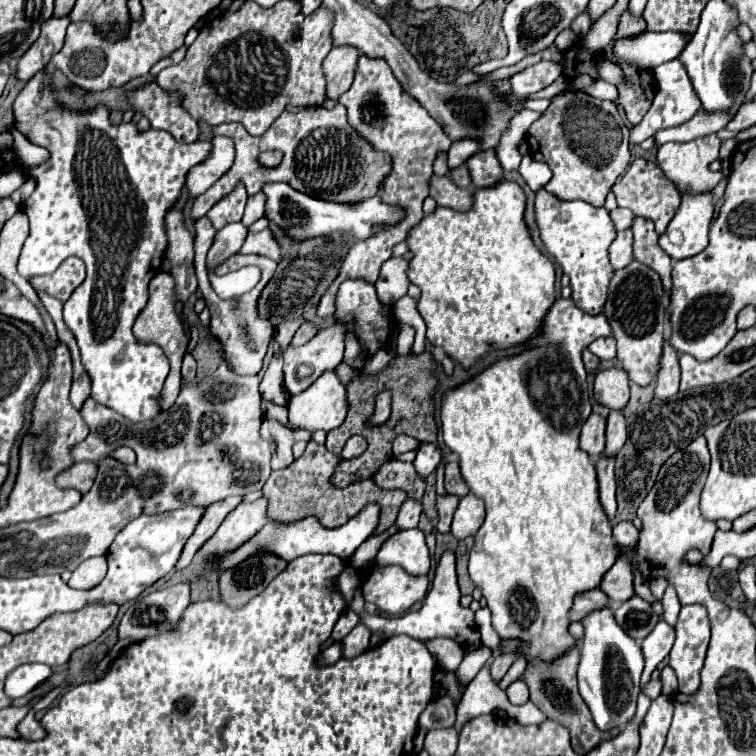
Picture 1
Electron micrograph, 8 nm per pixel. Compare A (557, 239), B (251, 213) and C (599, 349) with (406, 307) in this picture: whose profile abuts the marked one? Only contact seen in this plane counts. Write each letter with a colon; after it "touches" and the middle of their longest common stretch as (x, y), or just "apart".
A: apart
B: apart
C: apart

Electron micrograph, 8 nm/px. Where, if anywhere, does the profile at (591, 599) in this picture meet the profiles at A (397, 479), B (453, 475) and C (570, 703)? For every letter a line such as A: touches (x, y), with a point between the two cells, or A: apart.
A: apart
B: apart
C: apart

